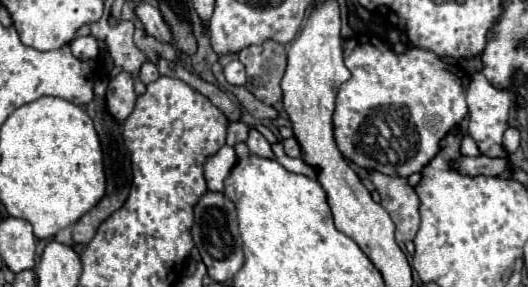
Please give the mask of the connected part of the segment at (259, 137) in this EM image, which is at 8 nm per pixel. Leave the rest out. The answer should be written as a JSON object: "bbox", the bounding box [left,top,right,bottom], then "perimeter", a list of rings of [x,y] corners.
{"bbox":[247,128,275,158],"perimeter":[[[251,128],[251,130],[249,130],[247,146],[249,146],[249,150],[251,150],[251,152],[255,152],[257,156],[275,158],[275,156],[273,156],[273,152],[271,152],[271,144],[269,144],[269,142],[265,140],[265,136],[263,136],[259,130],[255,130],[255,128]]]}

